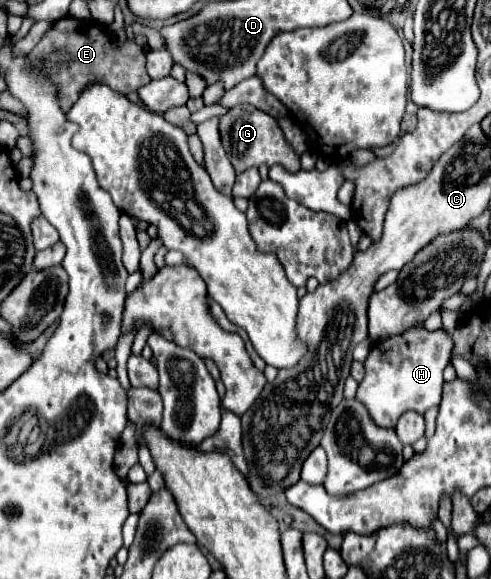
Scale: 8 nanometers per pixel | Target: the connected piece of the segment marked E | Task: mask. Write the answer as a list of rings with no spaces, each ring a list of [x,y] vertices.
[[[71,16],[57,20],[53,28],[43,36],[43,40],[31,50],[31,54],[33,58],[45,56],[45,60],[49,60],[47,66],[59,84],[61,106],[65,112],[71,110],[79,94],[91,84],[101,82],[119,94],[129,94],[151,80],[145,70],[145,52],[133,40],[127,40],[119,50],[115,50],[105,26],[97,20],[75,20]]]

